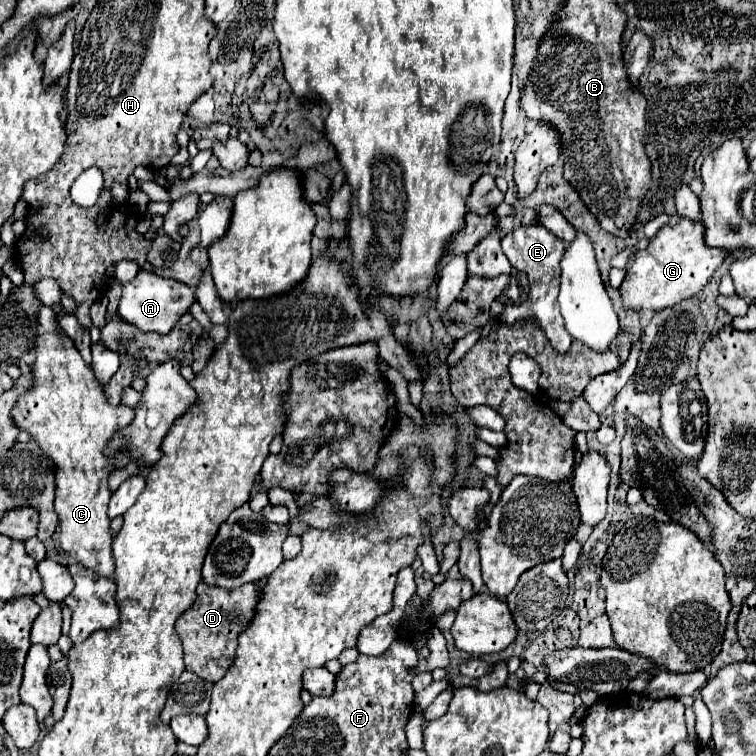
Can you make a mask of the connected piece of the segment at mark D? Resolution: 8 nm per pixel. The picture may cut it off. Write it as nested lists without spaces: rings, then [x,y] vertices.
[[[205,583],[197,587],[197,601],[175,623],[175,633],[183,645],[183,657],[185,657],[187,671],[197,673],[201,679],[209,683],[217,683],[227,673],[235,657],[237,635],[253,619],[257,597],[259,597],[257,583],[249,583],[233,591],[217,589],[215,585],[209,587]]]

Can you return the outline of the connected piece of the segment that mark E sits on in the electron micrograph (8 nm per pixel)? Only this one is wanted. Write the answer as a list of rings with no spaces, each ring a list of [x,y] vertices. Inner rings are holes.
[[[527,225],[527,227],[517,227],[513,233],[509,233],[501,241],[501,245],[503,245],[503,253],[511,261],[513,269],[517,269],[519,273],[525,273],[529,277],[529,299],[521,305],[504,304],[500,320],[509,326],[516,320],[535,317],[539,321],[541,329],[545,331],[545,335],[549,337],[551,345],[559,353],[569,351],[573,337],[569,337],[569,333],[565,329],[565,323],[563,323],[561,311],[559,311],[559,303],[557,303],[559,275],[561,275],[559,263],[561,263],[561,253],[565,251],[565,243],[559,237],[553,237],[553,233],[549,233],[547,229],[541,229],[541,225]]]

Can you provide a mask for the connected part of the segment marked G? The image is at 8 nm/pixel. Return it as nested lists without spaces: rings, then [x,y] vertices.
[[[681,217],[679,223],[675,223],[673,227],[663,225],[651,239],[649,247],[635,253],[631,273],[619,287],[625,309],[663,311],[689,297],[695,297],[711,281],[713,273],[727,257],[725,249],[707,247],[703,237],[705,237],[703,221],[691,221]]]

